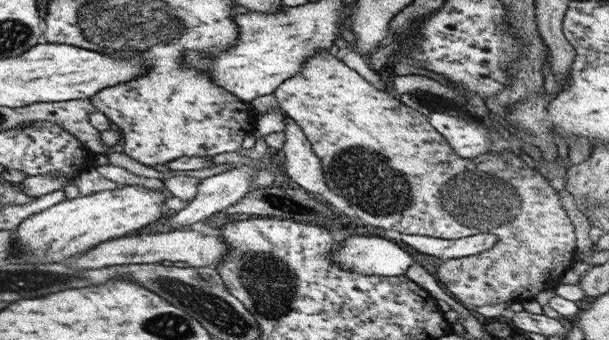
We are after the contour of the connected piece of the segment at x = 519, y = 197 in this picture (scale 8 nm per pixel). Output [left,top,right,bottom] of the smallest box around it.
[272,51,574,312]

